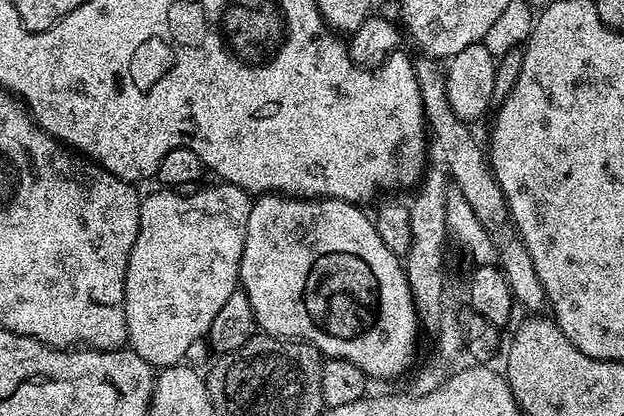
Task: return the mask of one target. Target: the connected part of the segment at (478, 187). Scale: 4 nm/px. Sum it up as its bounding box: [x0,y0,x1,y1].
[415,60,548,312]

